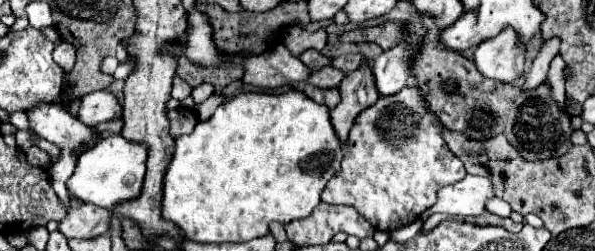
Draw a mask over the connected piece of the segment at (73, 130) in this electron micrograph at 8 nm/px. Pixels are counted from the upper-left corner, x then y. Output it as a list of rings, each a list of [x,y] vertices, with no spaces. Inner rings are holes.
[[[40,103],[36,107],[32,107],[28,111],[28,119],[30,119],[30,127],[34,133],[38,133],[40,137],[56,143],[60,147],[60,161],[58,161],[58,167],[50,167],[48,169],[48,175],[52,179],[52,187],[56,191],[56,195],[60,197],[62,205],[66,209],[70,209],[72,201],[70,201],[70,193],[66,189],[66,181],[72,177],[74,169],[76,169],[76,161],[80,157],[80,149],[88,149],[90,145],[94,145],[96,141],[100,141],[100,133],[92,127],[86,127],[84,123],[80,123],[70,111],[62,109],[62,105],[54,105],[54,103]]]

